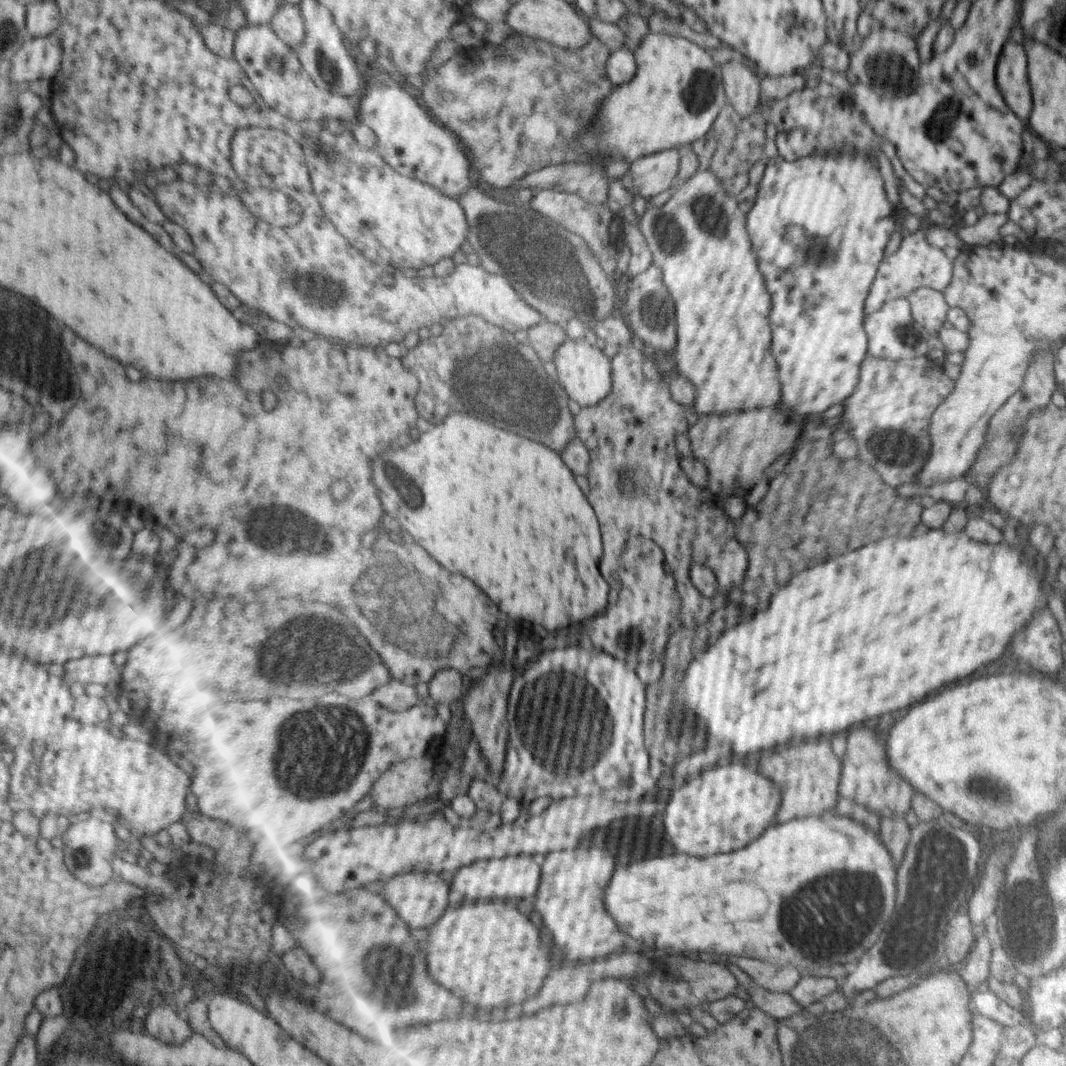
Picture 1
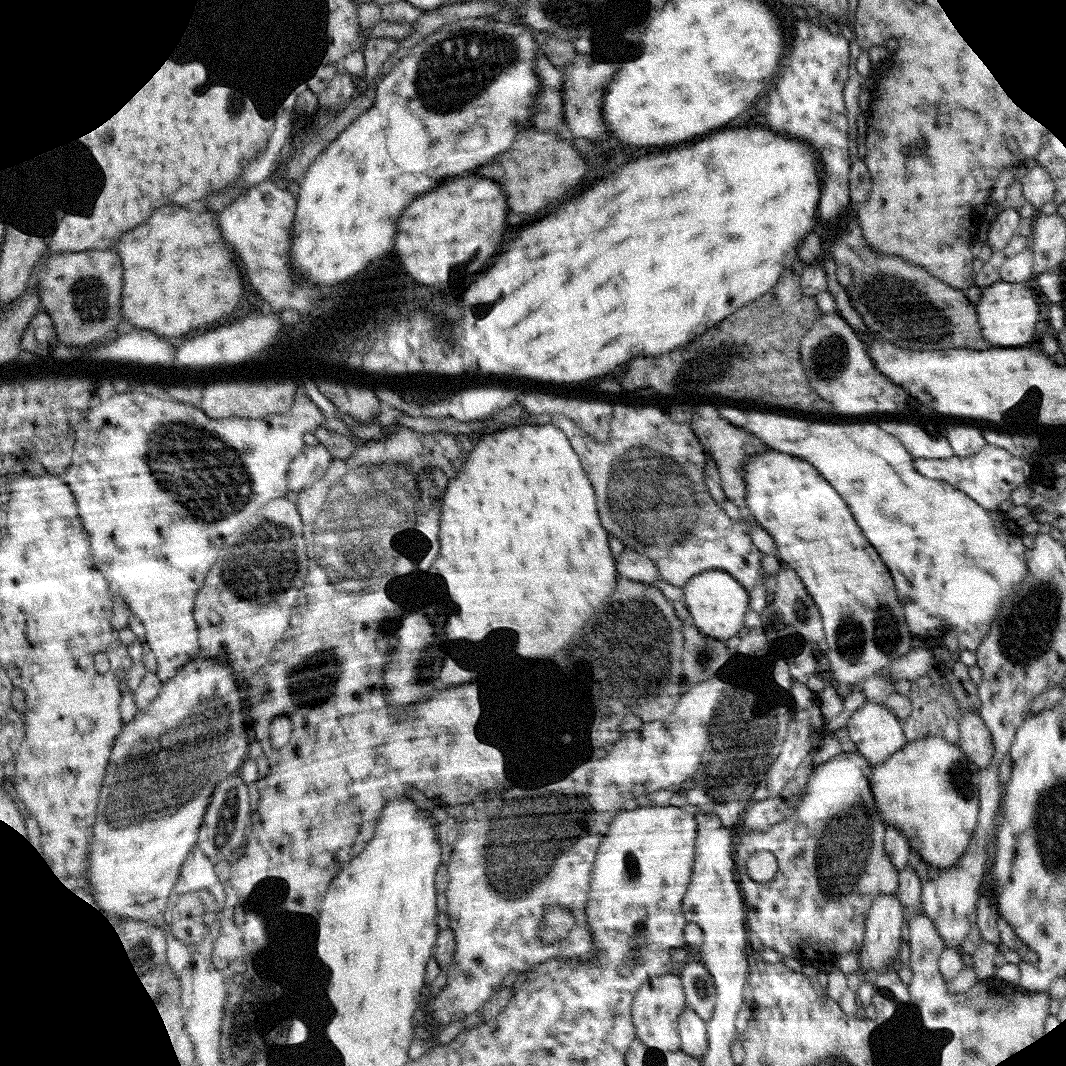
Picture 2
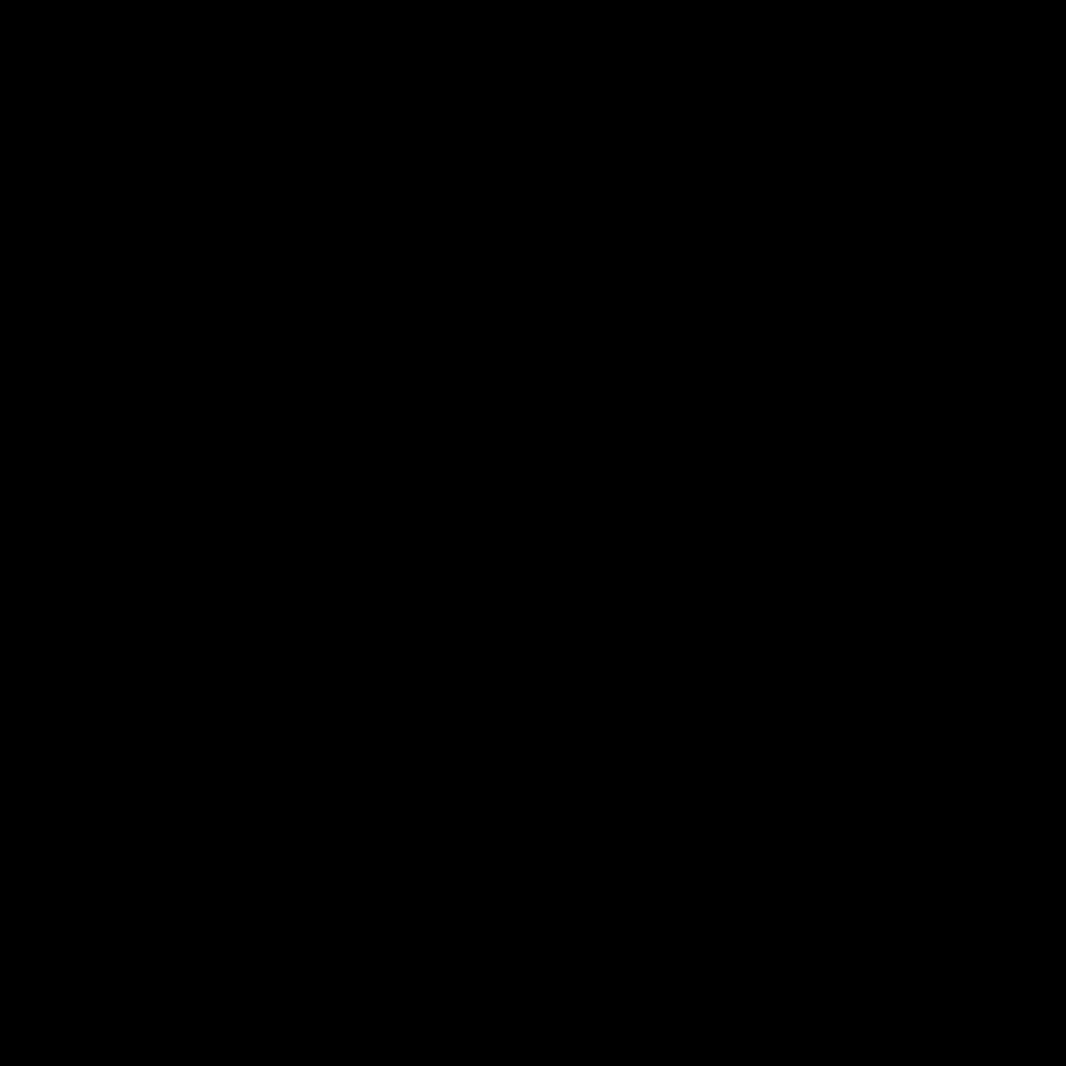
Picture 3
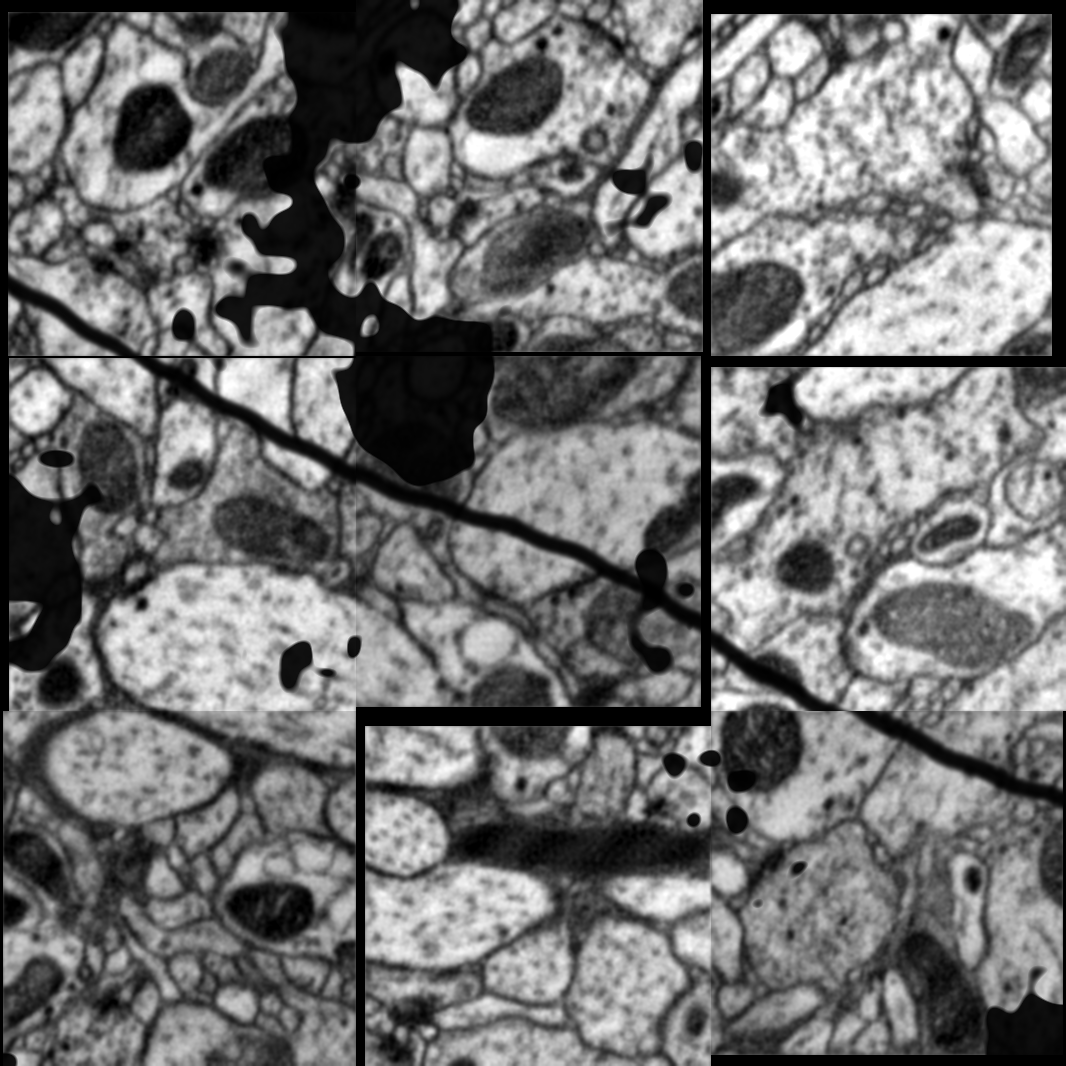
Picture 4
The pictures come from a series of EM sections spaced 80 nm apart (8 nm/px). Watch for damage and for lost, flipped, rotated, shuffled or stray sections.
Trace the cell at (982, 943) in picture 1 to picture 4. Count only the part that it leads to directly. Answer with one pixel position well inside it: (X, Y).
(146, 1004)

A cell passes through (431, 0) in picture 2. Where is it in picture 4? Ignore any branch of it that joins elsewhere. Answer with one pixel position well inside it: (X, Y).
(238, 1002)

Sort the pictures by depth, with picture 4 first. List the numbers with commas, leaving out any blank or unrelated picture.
4, 2, 1

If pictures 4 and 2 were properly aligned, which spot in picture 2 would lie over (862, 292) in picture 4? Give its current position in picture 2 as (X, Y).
(430, 947)

